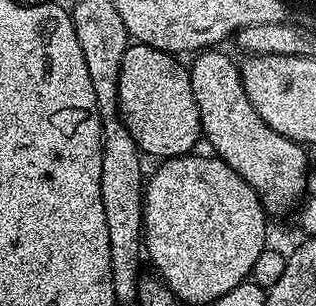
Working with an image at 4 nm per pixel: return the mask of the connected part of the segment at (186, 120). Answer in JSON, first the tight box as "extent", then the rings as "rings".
{"extent":[118,44,203,160],"rings":[[[131,44],[127,46],[124,52],[124,60],[120,64],[120,80],[118,81],[118,113],[121,117],[122,123],[128,128],[128,132],[132,136],[132,140],[137,144],[139,151],[143,155],[158,158],[157,160],[165,160],[167,158],[179,158],[182,154],[189,154],[195,149],[194,146],[203,137],[202,132],[202,114],[196,108],[196,96],[192,96],[192,84],[190,83],[190,75],[187,67],[181,66],[179,59],[171,53],[166,53],[160,50],[154,50],[150,46],[144,46],[141,44]]]}

